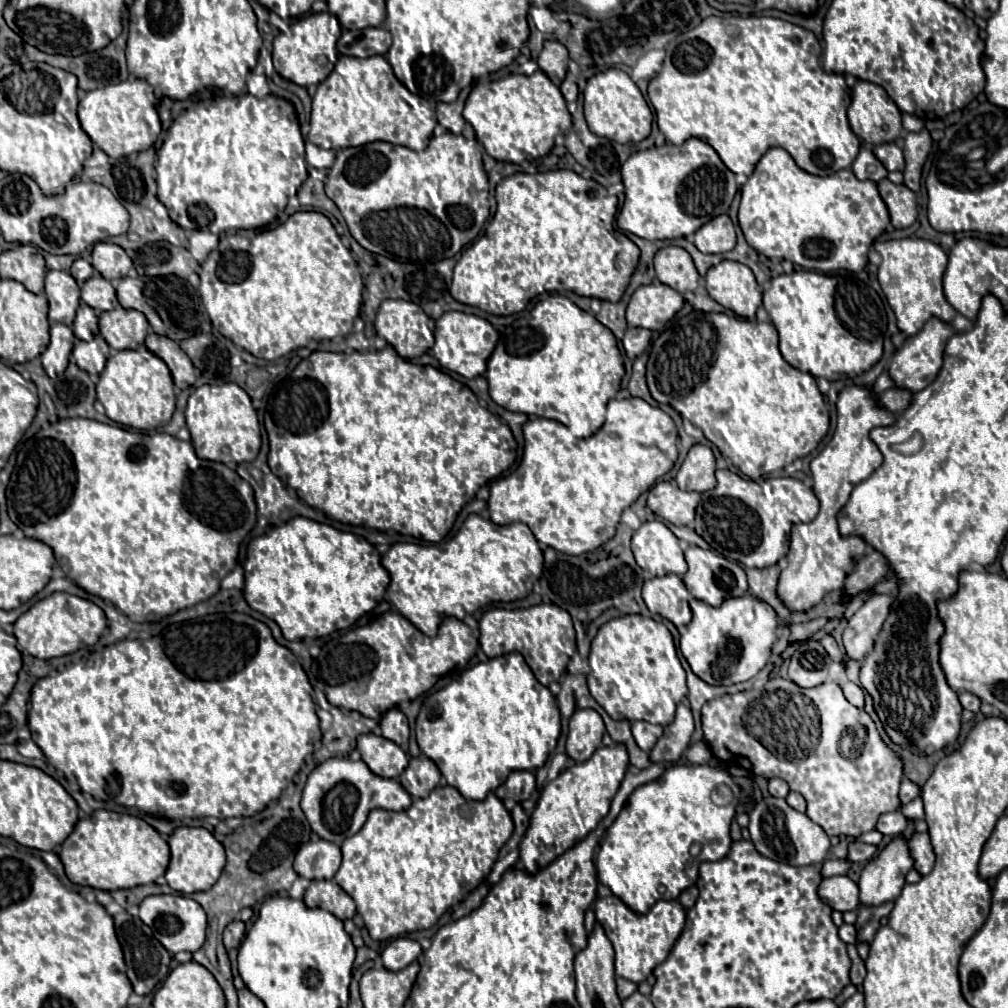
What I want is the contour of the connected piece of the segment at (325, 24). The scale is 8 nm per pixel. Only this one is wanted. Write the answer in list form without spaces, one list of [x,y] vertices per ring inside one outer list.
[[[310,13],[290,25],[290,31],[280,33],[273,41],[272,60],[274,69],[288,81],[308,87],[322,83],[334,69],[338,61],[336,41],[341,36],[338,19],[330,13]]]

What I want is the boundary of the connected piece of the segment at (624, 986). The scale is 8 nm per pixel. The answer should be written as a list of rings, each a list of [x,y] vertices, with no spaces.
[[[618,977],[616,979],[616,991],[618,991],[620,999],[626,999],[626,997],[630,997],[636,991],[636,985],[632,981],[626,981],[626,979]]]

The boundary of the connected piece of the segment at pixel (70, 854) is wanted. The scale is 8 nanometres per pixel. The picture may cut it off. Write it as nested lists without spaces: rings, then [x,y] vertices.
[[[98,809],[76,823],[76,831],[60,845],[58,851],[66,875],[76,885],[116,891],[136,885],[154,883],[166,873],[170,863],[170,847],[146,821],[132,815]]]

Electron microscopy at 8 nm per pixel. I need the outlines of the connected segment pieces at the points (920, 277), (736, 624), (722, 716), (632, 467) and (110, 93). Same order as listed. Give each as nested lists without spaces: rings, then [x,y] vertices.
[[[908,237],[908,239],[874,243],[874,249],[882,255],[882,263],[878,267],[880,287],[896,315],[898,327],[906,335],[916,335],[930,317],[938,317],[944,323],[950,323],[954,319],[956,309],[946,301],[942,289],[942,275],[948,257],[936,243]]]
[[[752,595],[726,599],[720,607],[690,599],[692,621],[680,637],[680,651],[692,671],[710,685],[732,685],[752,679],[768,661],[776,641],[776,613],[770,605]]]
[[[774,677],[762,689],[708,701],[702,715],[704,741],[714,757],[766,779],[784,779],[806,799],[806,815],[830,837],[858,837],[872,831],[882,813],[898,809],[902,761],[884,745],[870,715],[846,701],[836,681],[802,689]]]
[[[638,397],[612,399],[608,403],[606,423],[592,437],[578,439],[566,429],[566,425],[540,417],[524,423],[524,441],[526,445],[520,467],[512,475],[490,483],[490,519],[498,525],[522,521],[532,529],[540,543],[570,555],[594,551],[614,537],[622,511],[648,491],[658,477],[666,475],[678,459],[678,431],[674,421],[662,409],[648,405]]]
[[[134,78],[106,85],[86,93],[80,101],[78,117],[88,137],[110,157],[126,157],[130,153],[146,151],[160,135],[158,99],[153,89],[142,79]]]

